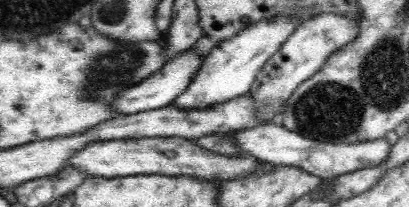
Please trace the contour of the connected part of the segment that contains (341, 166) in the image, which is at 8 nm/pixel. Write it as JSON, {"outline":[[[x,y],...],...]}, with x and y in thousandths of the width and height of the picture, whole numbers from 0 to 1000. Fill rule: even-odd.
{"outline":[[[653,594],[619,618],[579,623],[562,643],[535,643],[535,657],[567,657],[577,696],[589,710],[599,749],[621,758],[631,783],[658,783],[667,797],[731,802],[746,831],[778,850],[787,870],[826,855],[831,841],[856,836],[885,812],[927,802],[941,783],[956,725],[954,686],[939,662],[912,681],[868,696],[800,696],[702,628],[685,594]]]}

